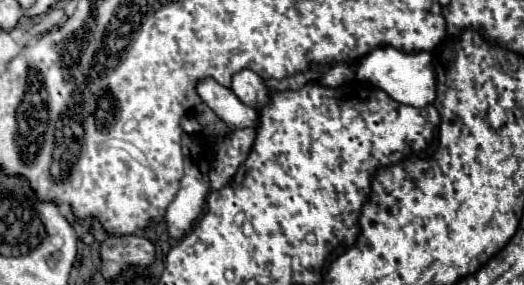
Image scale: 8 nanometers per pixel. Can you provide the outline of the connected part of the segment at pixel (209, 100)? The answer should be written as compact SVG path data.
M213 78L199 80L195 84L197 96L223 120L231 130L253 128L257 124L257 110L243 104L229 88L221 86Z

